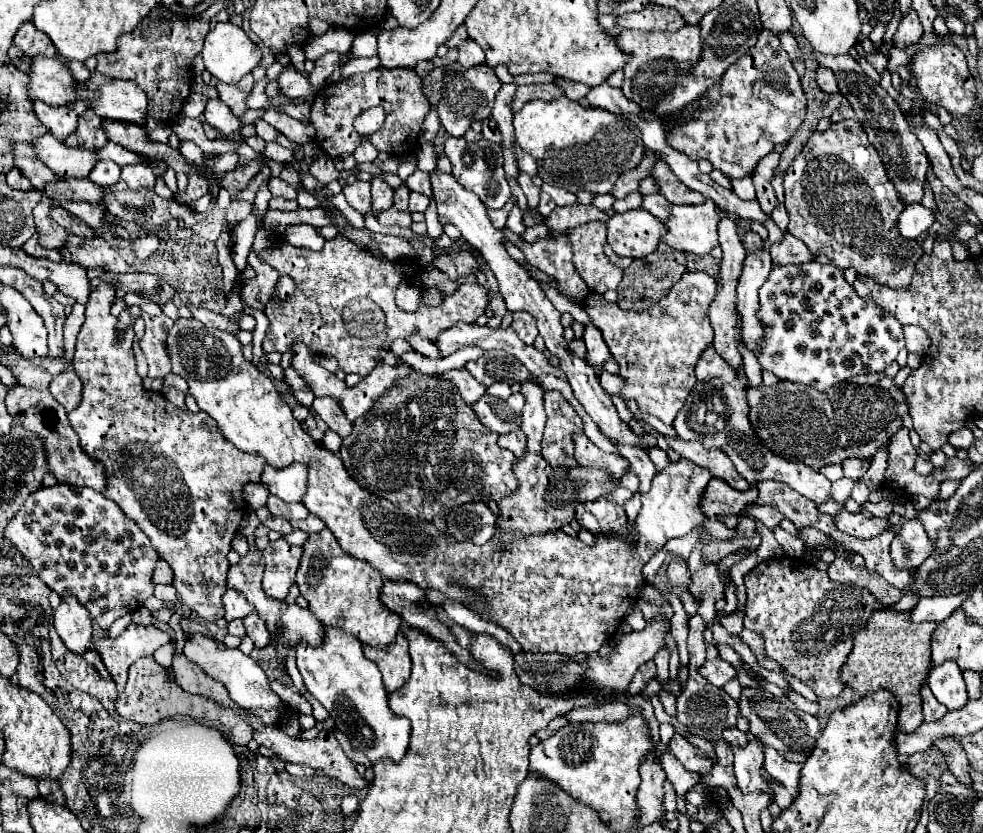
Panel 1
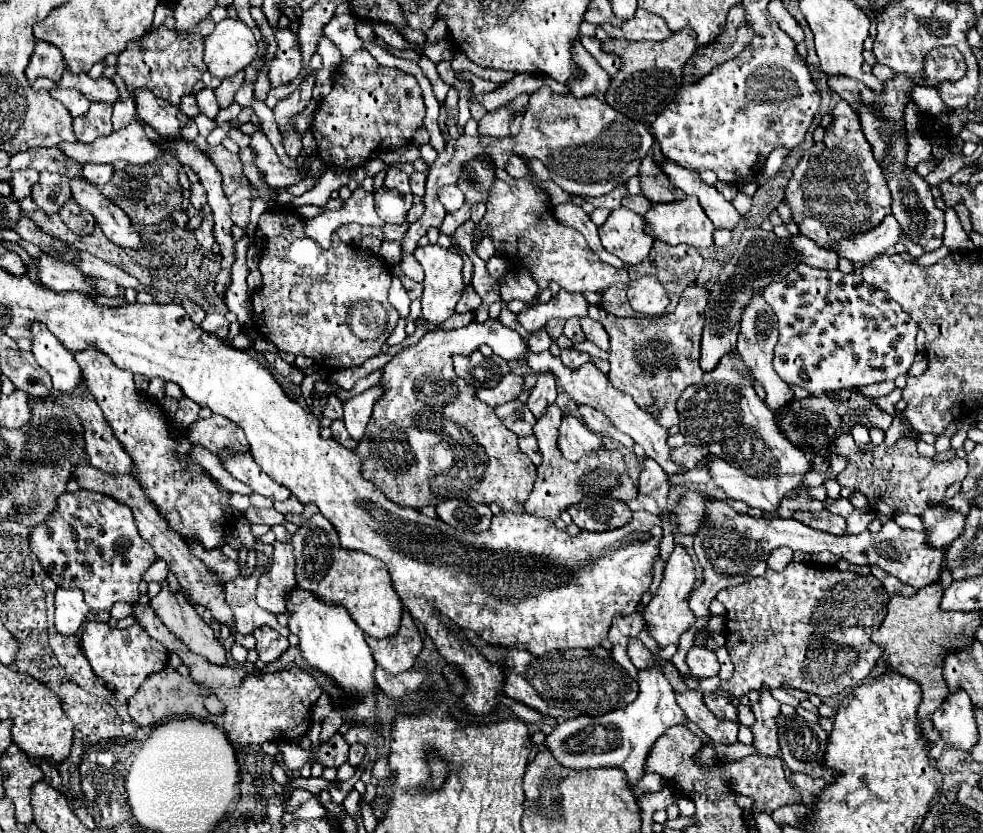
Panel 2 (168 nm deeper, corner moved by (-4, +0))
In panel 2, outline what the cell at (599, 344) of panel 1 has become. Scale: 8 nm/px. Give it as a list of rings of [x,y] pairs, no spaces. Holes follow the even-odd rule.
[[[583,317],[579,323],[581,323],[581,329],[589,341],[593,341],[603,351],[609,349],[609,337],[607,337],[607,331],[601,327],[601,323],[593,321],[591,317]]]

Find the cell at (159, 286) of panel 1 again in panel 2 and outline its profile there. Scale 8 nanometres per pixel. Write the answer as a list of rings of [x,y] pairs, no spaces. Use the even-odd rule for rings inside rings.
[[[39,253],[37,257],[33,257],[33,263],[37,267],[37,279],[41,283],[51,285],[55,291],[81,291],[81,293],[91,293],[93,291],[93,283],[79,273],[79,269],[75,269],[75,265],[65,265],[61,261],[55,261],[53,257]]]

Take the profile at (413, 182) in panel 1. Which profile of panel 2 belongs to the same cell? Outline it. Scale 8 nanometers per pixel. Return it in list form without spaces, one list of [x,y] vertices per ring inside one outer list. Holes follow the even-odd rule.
[[[413,173],[411,175],[411,193],[423,197],[425,195],[425,173]]]

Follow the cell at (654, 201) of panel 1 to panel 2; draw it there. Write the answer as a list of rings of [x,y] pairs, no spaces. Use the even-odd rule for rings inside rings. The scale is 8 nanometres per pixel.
[[[627,195],[627,197],[623,197],[621,205],[625,205],[627,209],[631,209],[639,215],[645,215],[651,209],[651,203],[643,195]]]

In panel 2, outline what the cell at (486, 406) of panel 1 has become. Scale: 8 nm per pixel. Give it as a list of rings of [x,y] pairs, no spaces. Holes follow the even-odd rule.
[[[511,401],[507,405],[495,407],[497,417],[503,421],[503,425],[517,433],[519,437],[527,437],[533,435],[533,425],[535,425],[535,417],[533,413],[527,409],[527,405],[523,405],[521,401]]]

